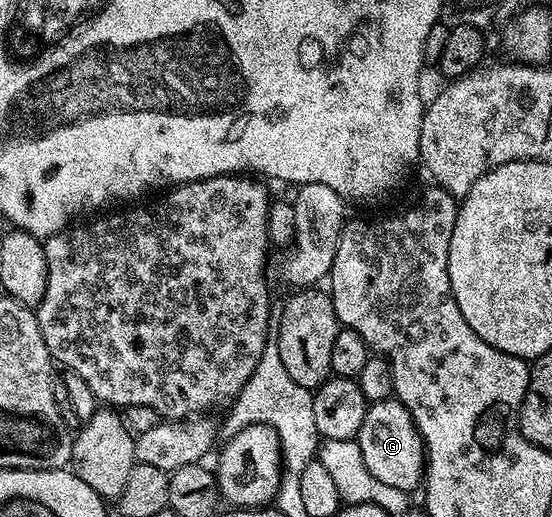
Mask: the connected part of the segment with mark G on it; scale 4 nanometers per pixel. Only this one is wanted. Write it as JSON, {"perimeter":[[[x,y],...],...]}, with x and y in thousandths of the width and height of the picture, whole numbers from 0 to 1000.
{"perimeter":[[[705,772],[672,778],[643,851],[656,876],[656,896],[663,896],[663,911],[670,911],[678,926],[707,942],[721,942],[721,950],[741,957],[763,944],[772,905],[768,853],[746,816],[739,789],[726,776]]]}

